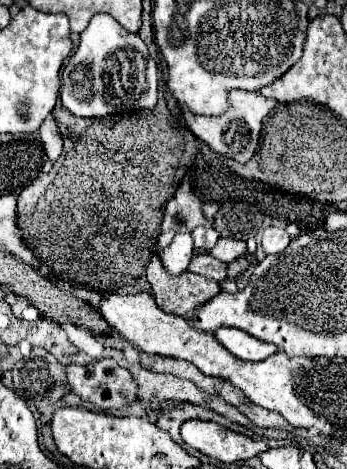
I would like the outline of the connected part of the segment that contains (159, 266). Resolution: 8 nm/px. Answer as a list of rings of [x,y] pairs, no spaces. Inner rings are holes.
[[[155,254],[147,266],[147,282],[153,288],[153,298],[163,312],[187,316],[199,304],[205,304],[221,292],[213,278],[183,272],[183,276],[171,276],[159,256]]]

